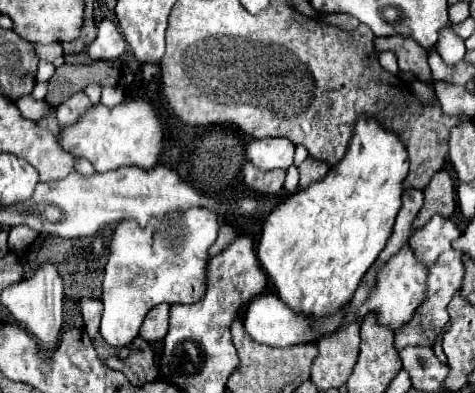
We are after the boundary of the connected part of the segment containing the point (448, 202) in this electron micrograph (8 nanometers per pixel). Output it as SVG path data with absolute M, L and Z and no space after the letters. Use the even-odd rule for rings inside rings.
M439 170L423 190L425 202L413 220L413 230L425 226L431 216L439 214L449 218L455 210L455 184L445 170Z

